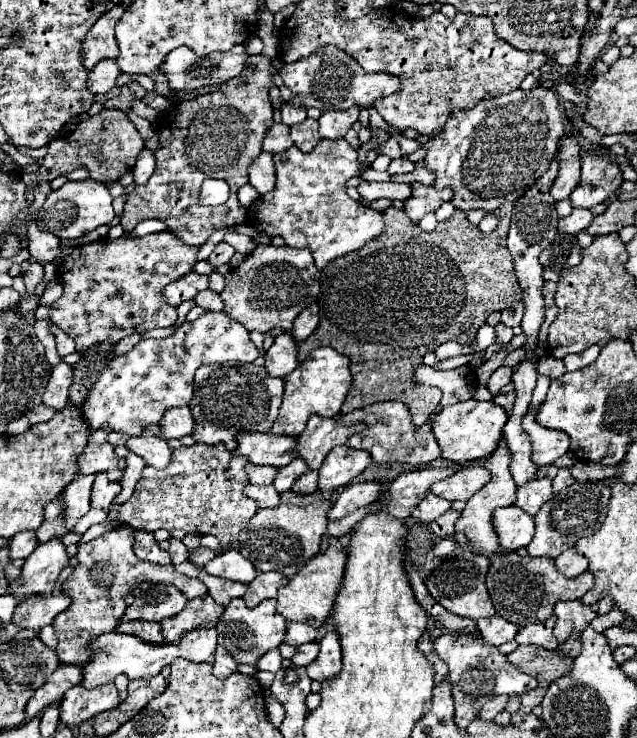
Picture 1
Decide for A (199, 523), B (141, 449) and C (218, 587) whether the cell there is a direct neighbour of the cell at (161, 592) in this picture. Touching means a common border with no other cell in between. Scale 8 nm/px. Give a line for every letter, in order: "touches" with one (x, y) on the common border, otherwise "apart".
A: apart
B: apart
C: apart

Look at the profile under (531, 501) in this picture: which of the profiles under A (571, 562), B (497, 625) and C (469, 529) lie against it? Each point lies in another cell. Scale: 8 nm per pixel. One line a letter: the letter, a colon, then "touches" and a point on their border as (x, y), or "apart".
A: apart
B: apart
C: touches (515, 494)

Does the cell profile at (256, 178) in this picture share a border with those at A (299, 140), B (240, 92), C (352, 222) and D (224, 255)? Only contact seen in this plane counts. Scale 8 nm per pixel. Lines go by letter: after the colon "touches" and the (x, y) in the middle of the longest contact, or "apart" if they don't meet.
A: apart
B: touches (251, 163)
C: touches (275, 176)
D: apart

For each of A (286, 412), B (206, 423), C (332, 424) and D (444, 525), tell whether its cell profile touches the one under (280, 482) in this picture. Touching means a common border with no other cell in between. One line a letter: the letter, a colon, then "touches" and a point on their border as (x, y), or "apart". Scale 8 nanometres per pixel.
A: apart
B: apart
C: touches (304, 461)
D: apart

